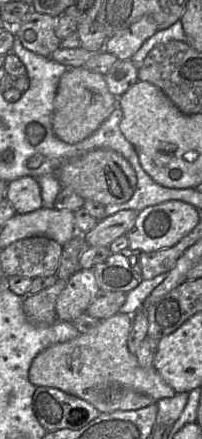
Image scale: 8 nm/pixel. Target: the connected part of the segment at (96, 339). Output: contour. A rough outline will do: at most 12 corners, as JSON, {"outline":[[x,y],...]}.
{"outline":[[117,313],[39,353],[35,387],[102,414],[176,395],[127,346]]}

